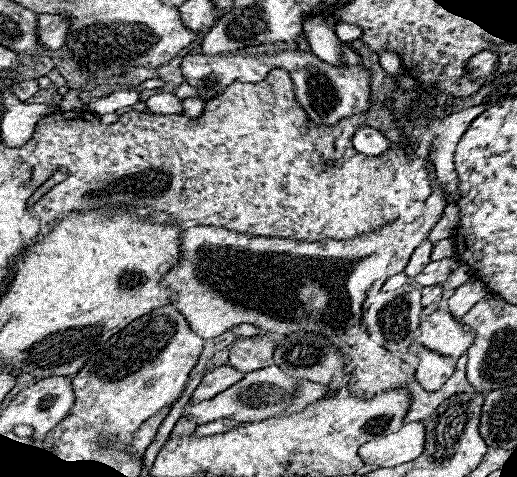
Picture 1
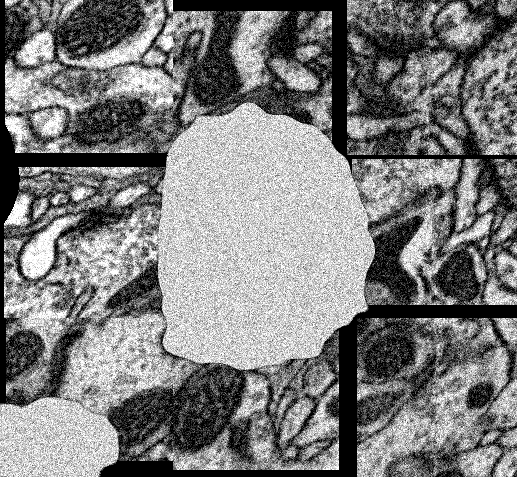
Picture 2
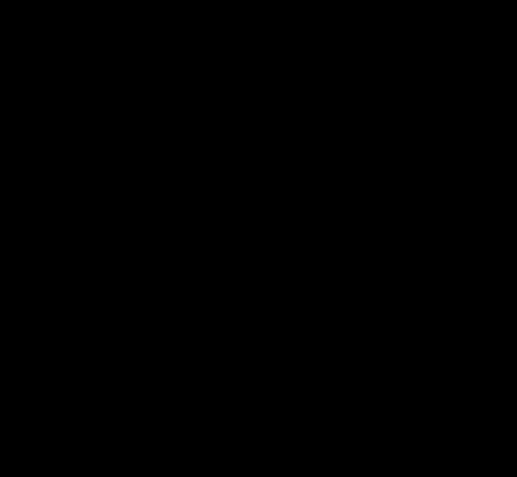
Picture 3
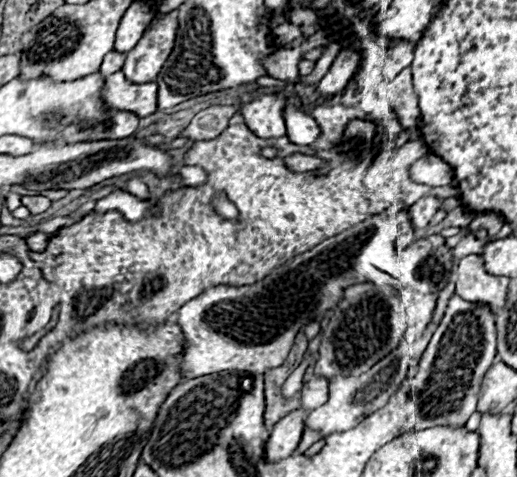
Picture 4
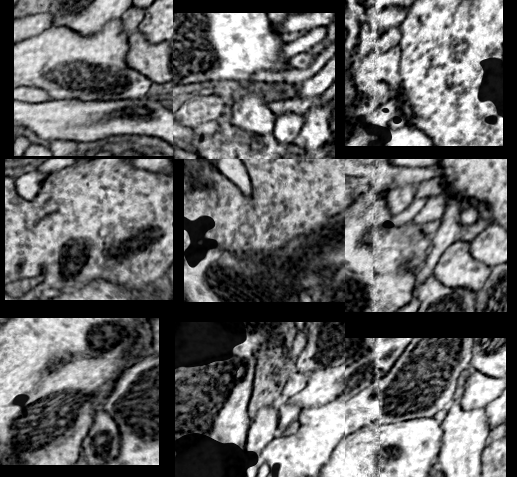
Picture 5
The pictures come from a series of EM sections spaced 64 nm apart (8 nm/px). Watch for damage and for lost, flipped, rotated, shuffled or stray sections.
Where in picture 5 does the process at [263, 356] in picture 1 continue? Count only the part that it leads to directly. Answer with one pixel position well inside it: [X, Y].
[296, 383]

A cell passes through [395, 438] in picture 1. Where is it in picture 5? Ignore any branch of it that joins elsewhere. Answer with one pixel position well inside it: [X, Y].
[481, 390]

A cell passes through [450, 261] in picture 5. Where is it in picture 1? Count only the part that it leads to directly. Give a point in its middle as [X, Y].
[433, 369]

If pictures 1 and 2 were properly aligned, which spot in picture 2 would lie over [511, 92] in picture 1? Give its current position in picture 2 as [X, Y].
[490, 34]

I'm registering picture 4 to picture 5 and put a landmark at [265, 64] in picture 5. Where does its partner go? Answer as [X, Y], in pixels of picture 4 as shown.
[274, 74]

